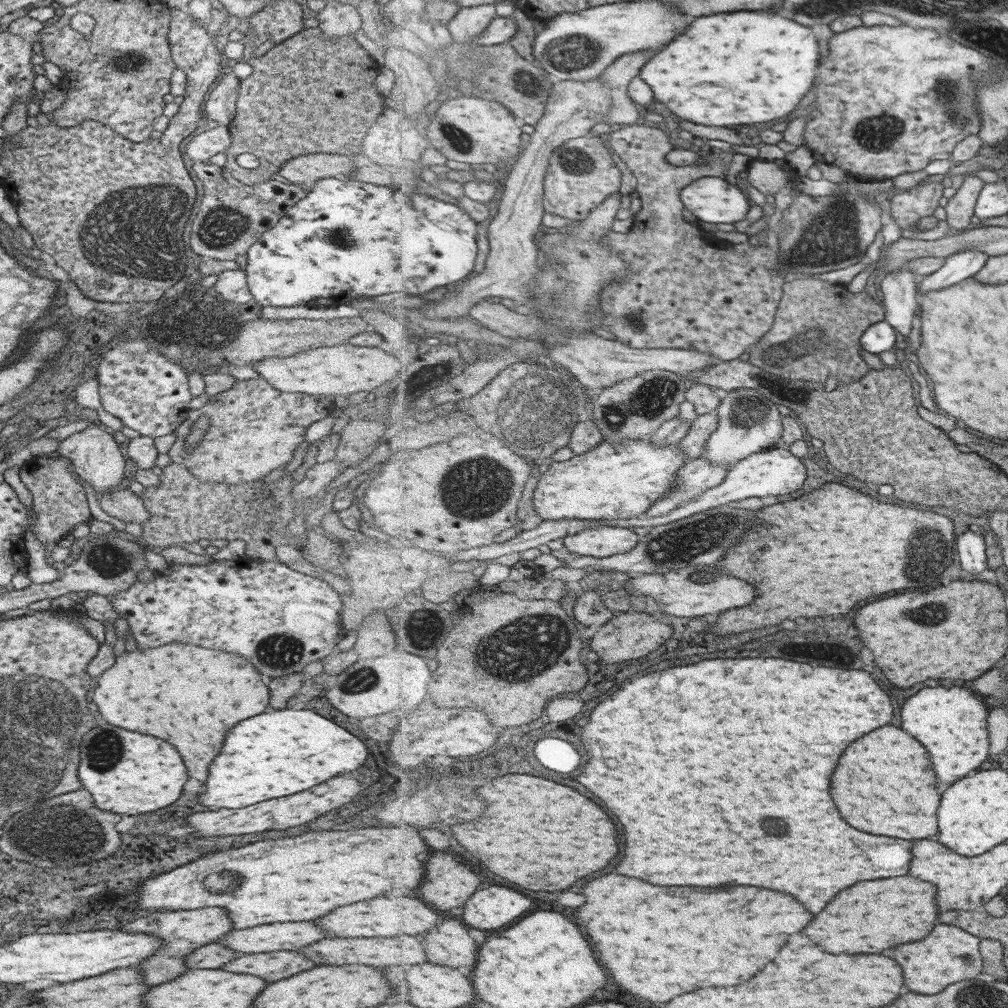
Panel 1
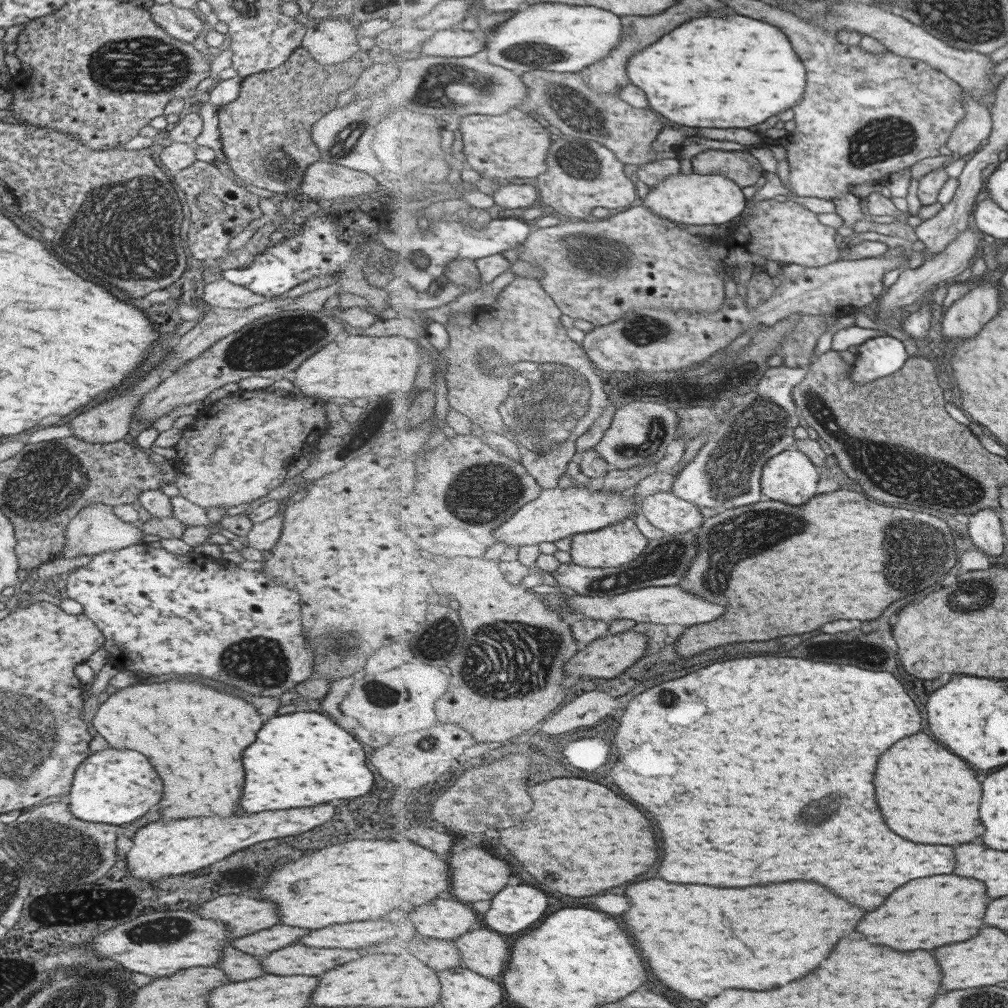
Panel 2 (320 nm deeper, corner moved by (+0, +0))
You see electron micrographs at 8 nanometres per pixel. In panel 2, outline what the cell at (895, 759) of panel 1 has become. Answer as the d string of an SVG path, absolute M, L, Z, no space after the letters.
M929 734L909 736L891 748L885 756L881 756L881 772L877 774L877 796L881 796L881 810L885 812L885 820L893 824L895 832L901 832L907 840L921 844L947 844L957 846L965 842L973 842L975 838L985 834L985 824L981 820L981 800L983 800L983 784L977 776L977 770L971 768L963 758L951 754L945 746L935 742Z

